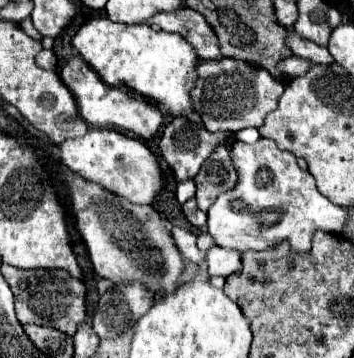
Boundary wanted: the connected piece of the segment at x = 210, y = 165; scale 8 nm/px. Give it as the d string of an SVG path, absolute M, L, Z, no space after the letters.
M218 146L214 154L210 154L210 158L202 164L202 170L194 176L194 182L198 208L206 212L218 194L236 184L236 170L232 166L228 146Z

